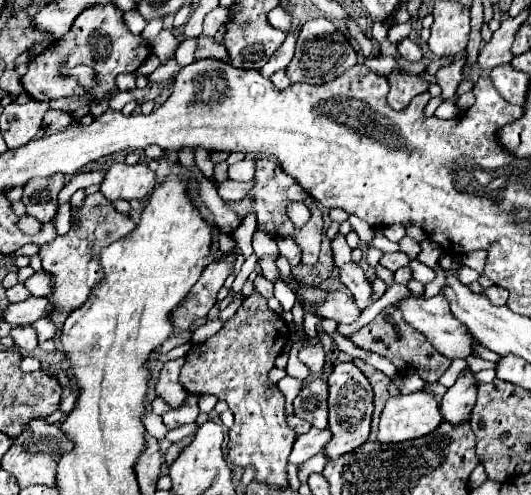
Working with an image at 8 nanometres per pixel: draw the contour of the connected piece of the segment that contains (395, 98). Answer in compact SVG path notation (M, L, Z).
M395 64L395 68L391 70L391 74L387 76L389 82L389 94L387 94L387 104L393 110L403 110L409 106L409 102L417 96L429 90L429 82L419 78L419 76L411 76L407 72L403 72L403 68L399 64Z

